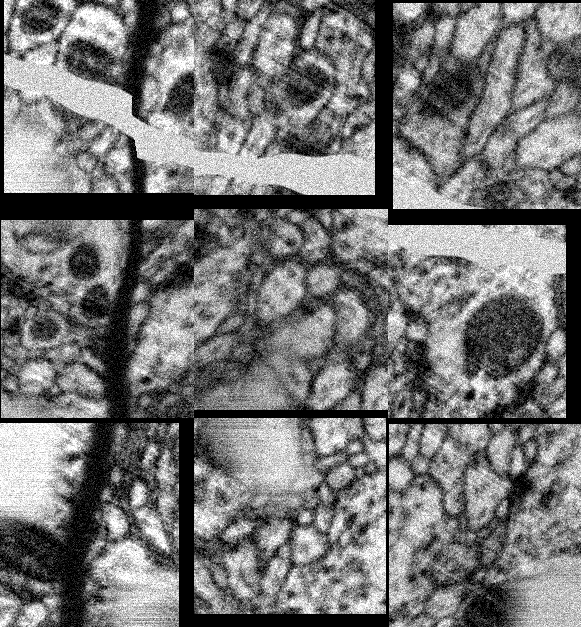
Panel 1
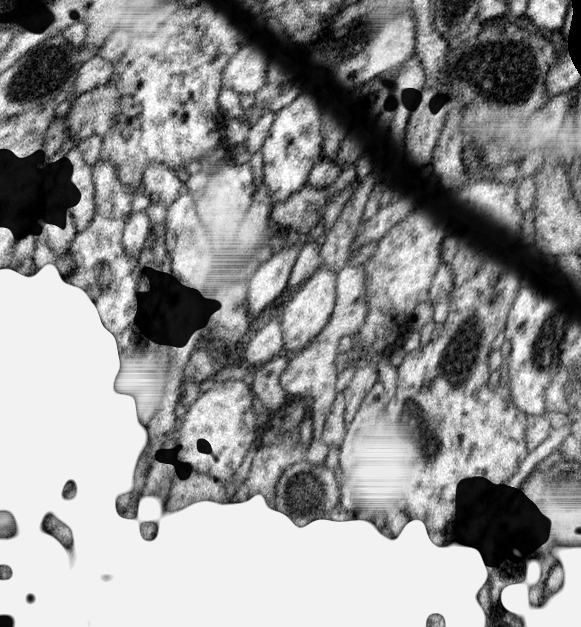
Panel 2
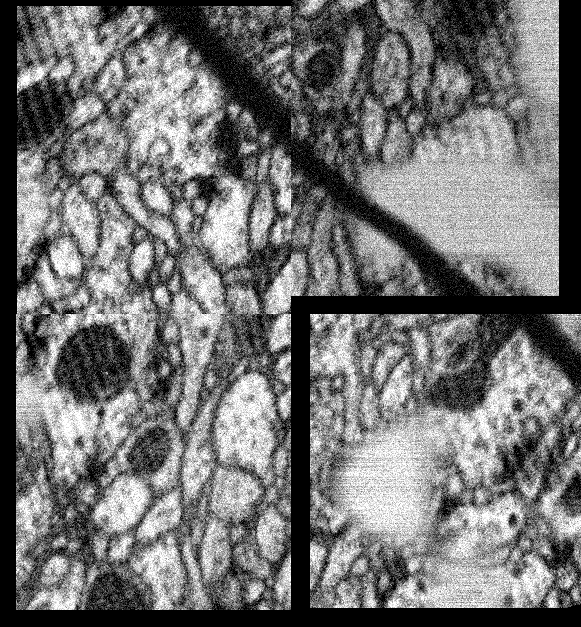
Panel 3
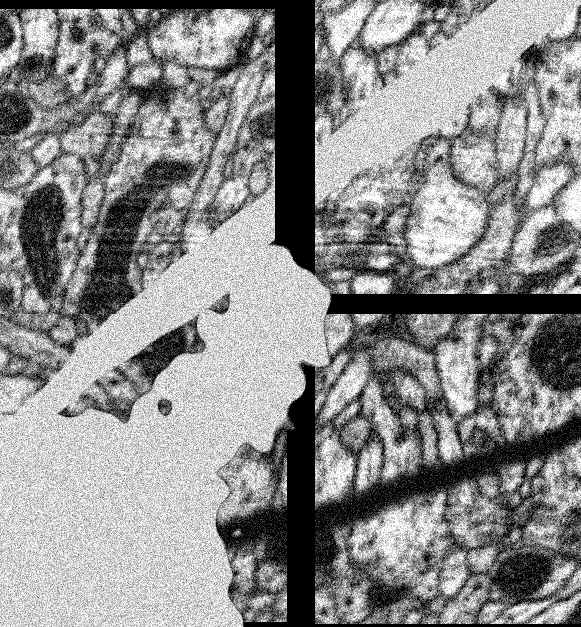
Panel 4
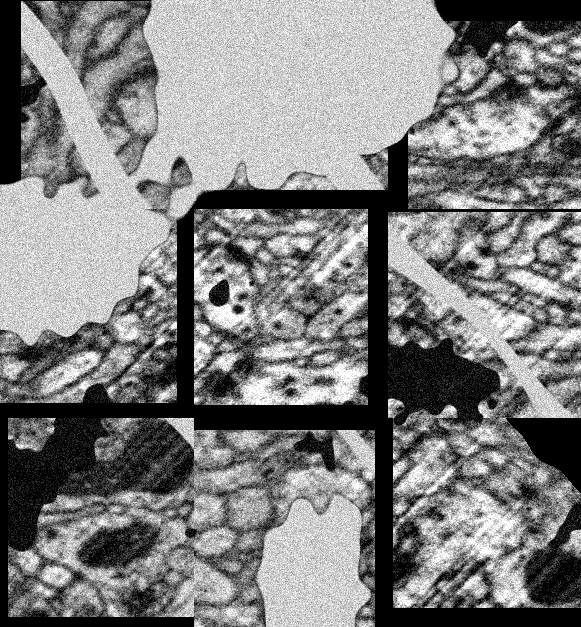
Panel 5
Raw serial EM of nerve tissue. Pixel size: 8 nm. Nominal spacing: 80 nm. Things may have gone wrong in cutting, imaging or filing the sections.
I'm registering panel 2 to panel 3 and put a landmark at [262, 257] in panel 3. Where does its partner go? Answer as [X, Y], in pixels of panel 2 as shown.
[257, 236]

